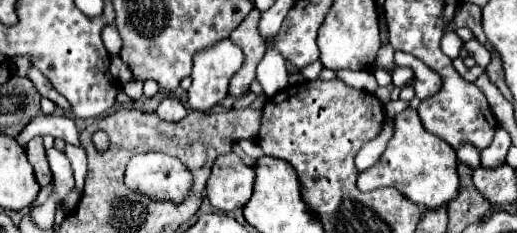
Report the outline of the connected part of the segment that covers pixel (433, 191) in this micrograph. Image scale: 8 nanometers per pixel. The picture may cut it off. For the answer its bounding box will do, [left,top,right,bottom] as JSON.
[357,107,459,211]

